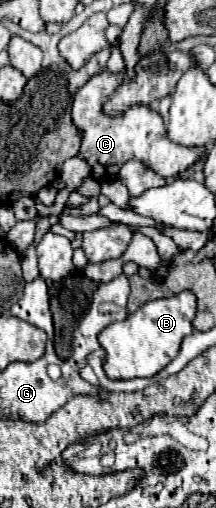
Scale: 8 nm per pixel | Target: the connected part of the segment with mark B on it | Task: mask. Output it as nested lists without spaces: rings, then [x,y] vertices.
[[[184,290],[172,298],[150,300],[142,304],[134,314],[122,322],[114,322],[100,332],[100,344],[106,350],[104,372],[112,380],[128,378],[150,378],[158,374],[166,364],[170,364],[184,340],[192,334],[192,320],[196,314],[196,296]]]

